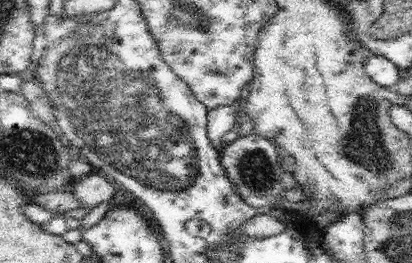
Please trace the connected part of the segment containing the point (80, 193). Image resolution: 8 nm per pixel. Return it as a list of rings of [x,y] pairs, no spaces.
[[[94,171],[74,181],[72,193],[81,202],[82,207],[95,208],[100,202],[112,200],[119,188],[115,182],[100,172]]]

